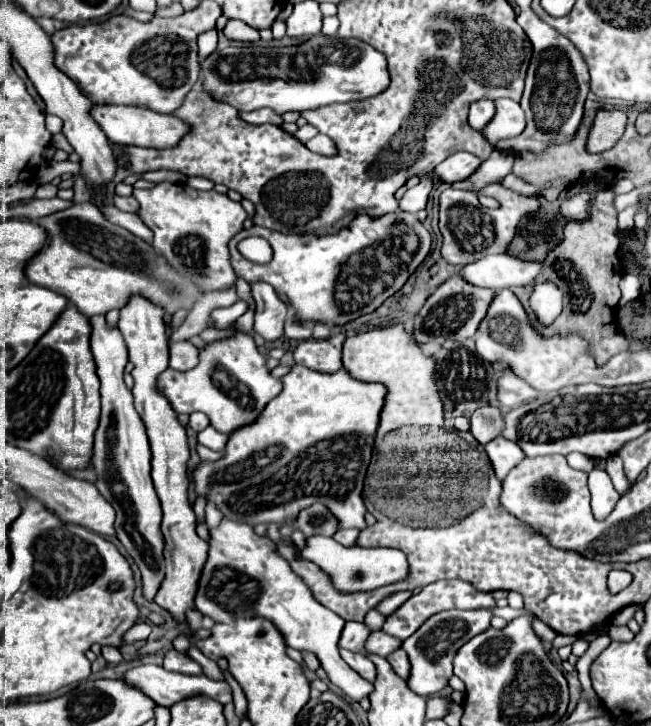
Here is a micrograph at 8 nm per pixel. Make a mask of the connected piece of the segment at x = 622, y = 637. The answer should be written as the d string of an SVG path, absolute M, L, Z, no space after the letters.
M611 625L609 627L609 637L615 639L615 641L631 641L635 635L625 627L625 625Z

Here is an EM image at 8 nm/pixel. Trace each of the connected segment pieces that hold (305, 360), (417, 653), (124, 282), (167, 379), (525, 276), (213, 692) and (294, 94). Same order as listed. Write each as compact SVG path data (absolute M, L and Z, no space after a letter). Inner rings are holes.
M343 333L331 335L329 339L323 339L323 341L307 339L293 349L293 359L297 365L309 367L313 371L337 373L343 367L341 363L343 341L345 341Z
M491 607L491 609L473 609L473 611L441 611L429 617L409 639L403 641L403 649L409 655L411 675L409 675L409 689L421 697L439 693L449 677L453 675L453 657L455 653L475 635L487 631L491 627L493 617L501 617L507 622L513 621L521 615L532 615L525 609L517 610L511 607Z
M75 203L69 209L51 213L35 221L47 233L45 247L29 259L25 275L31 283L47 287L67 297L83 315L105 315L109 309L119 309L131 293L151 297L153 303L165 307L165 323L179 307L191 309L197 291L189 287L155 247L131 235L127 229L113 225L93 203ZM95 255L109 255L109 263Z
M235 323L229 327L229 331L229 337L205 343L205 347L199 349L197 367L185 373L168 367L157 379L159 391L169 397L175 413L189 415L193 411L201 411L221 433L231 433L241 425L253 423L261 409L281 391L281 381L269 375L265 357L257 351L253 337L245 331L239 331Z
M507 253L487 255L481 261L465 265L459 275L469 285L485 287L485 289L503 289L513 285L533 285L539 275L541 263L527 263Z
M139 665L139 667L133 667L131 671L127 671L123 675L125 681L129 681L131 685L139 687L145 695L149 695L157 705L163 705L163 707L171 707L173 703L185 699L185 697L195 697L195 695L207 695L215 701L219 701L221 705L229 703L231 701L231 687L225 683L225 681L213 681L205 675L183 675L183 673L175 673L175 671L167 671L163 669L161 665Z
M321 33L295 47L251 45L251 47L227 47L223 51L215 51L201 61L201 77L203 77L201 81L203 91L207 91L217 101L233 105L237 111L257 111L269 107L279 115L285 111L305 111L331 103L347 103L347 101L375 97L383 93L391 83L387 57L383 53L379 53L361 39L325 37Z

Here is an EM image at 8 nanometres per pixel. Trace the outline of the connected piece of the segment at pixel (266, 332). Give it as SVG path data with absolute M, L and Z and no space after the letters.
M253 283L251 293L255 297L255 333L265 341L275 341L283 335L283 323L289 315L287 305L277 297L275 289L265 283Z

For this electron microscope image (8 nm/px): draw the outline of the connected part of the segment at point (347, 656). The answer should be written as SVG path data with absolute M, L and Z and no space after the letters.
M341 649L341 657L343 657L345 663L347 663L351 669L355 669L363 679L367 679L367 681L371 681L371 683L375 681L375 677L377 677L377 667L375 667L375 663L373 663L367 655Z

